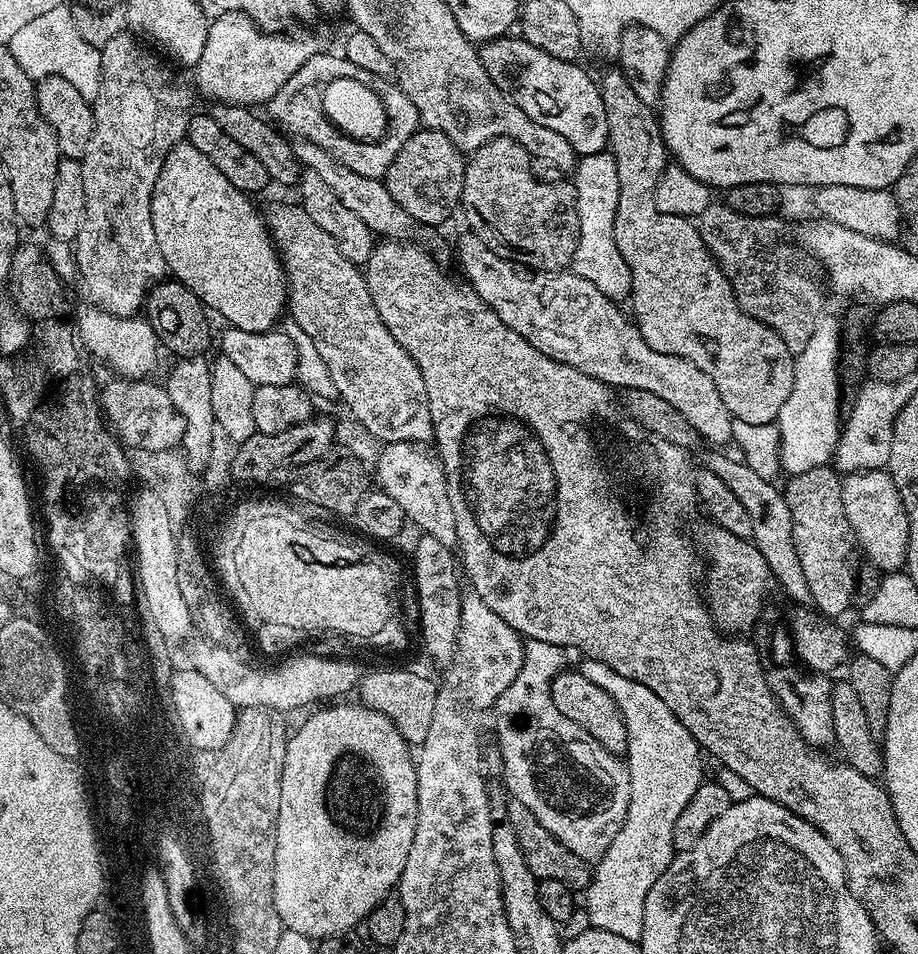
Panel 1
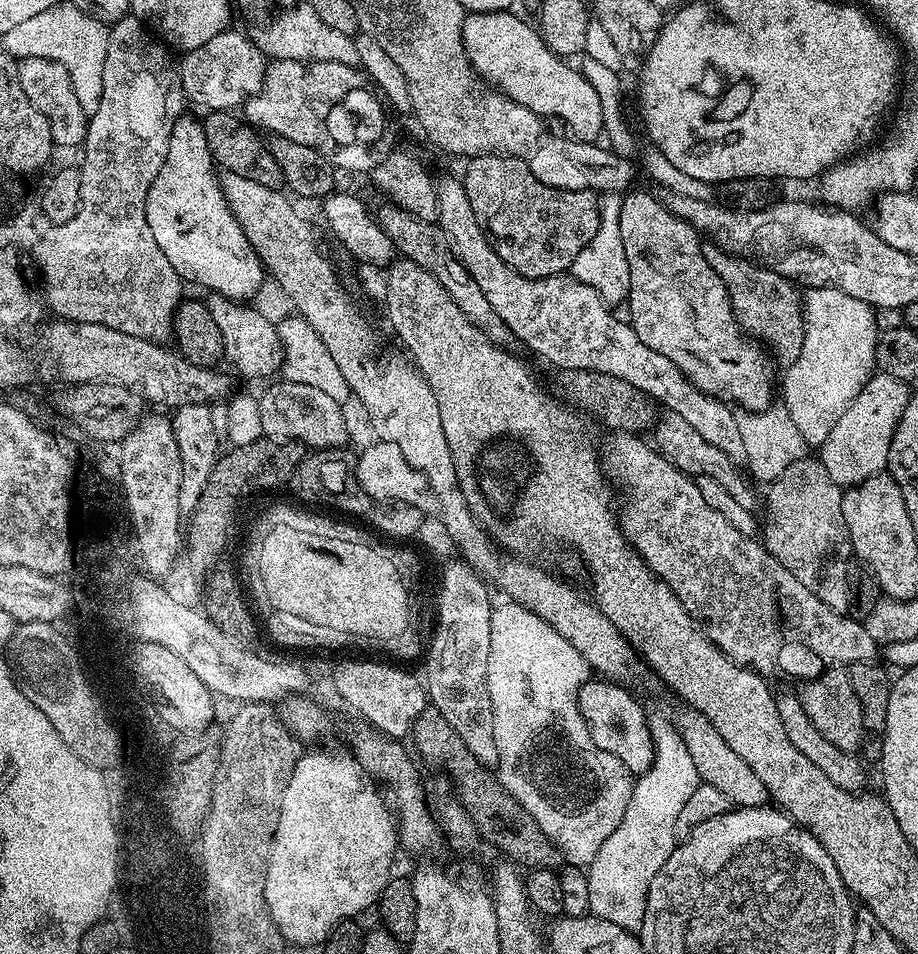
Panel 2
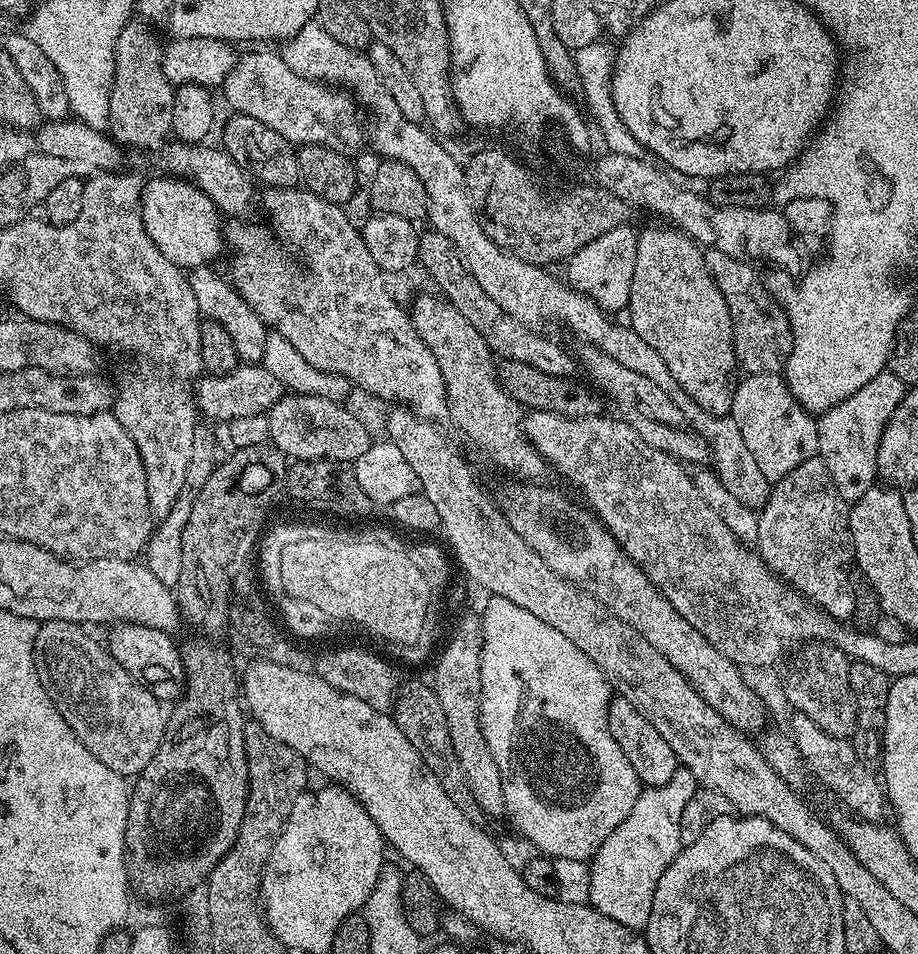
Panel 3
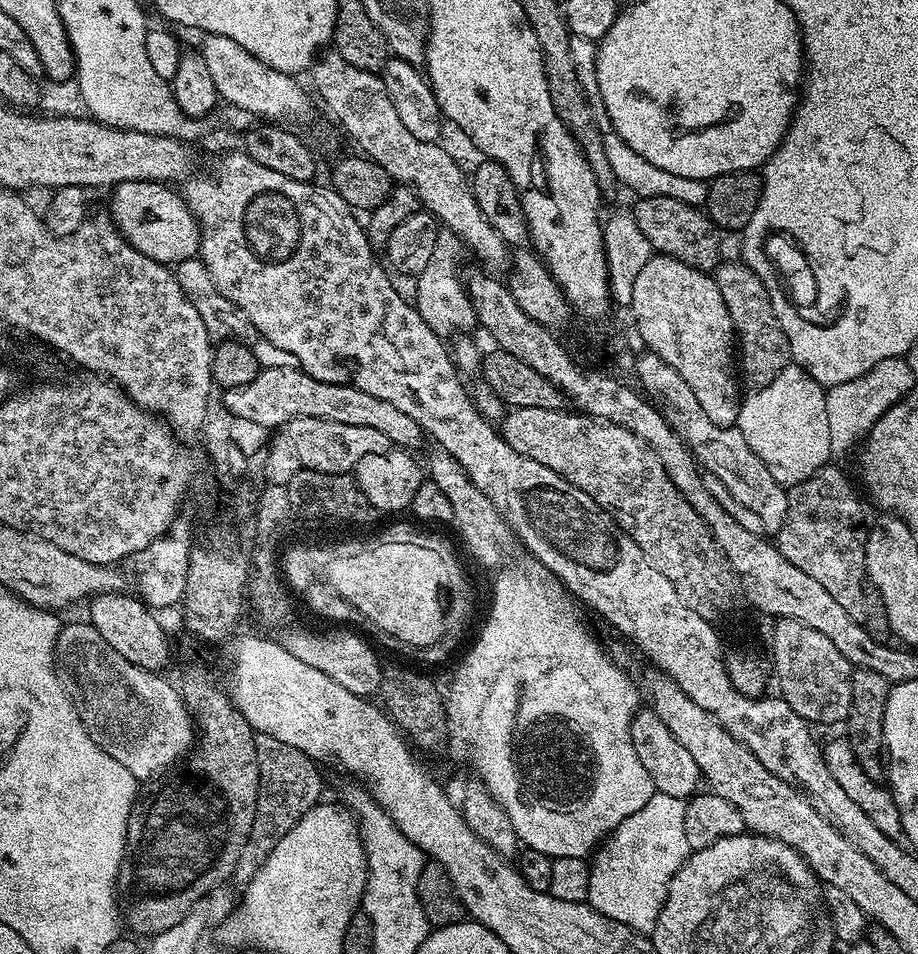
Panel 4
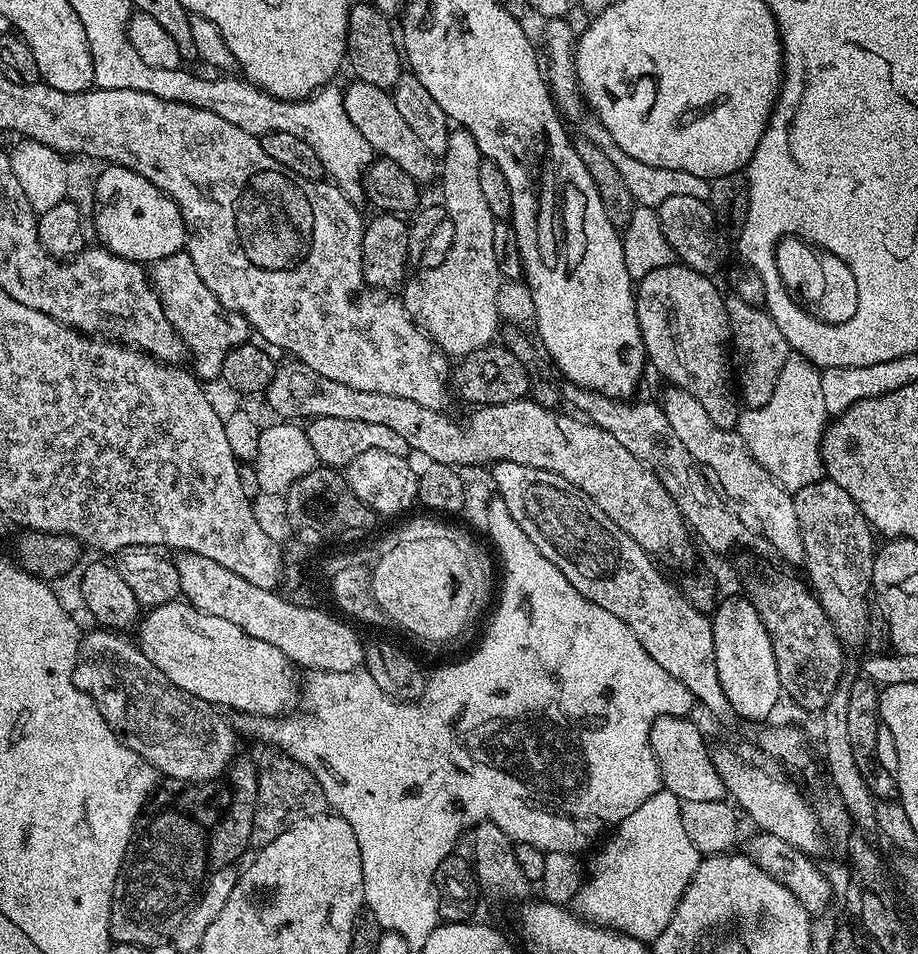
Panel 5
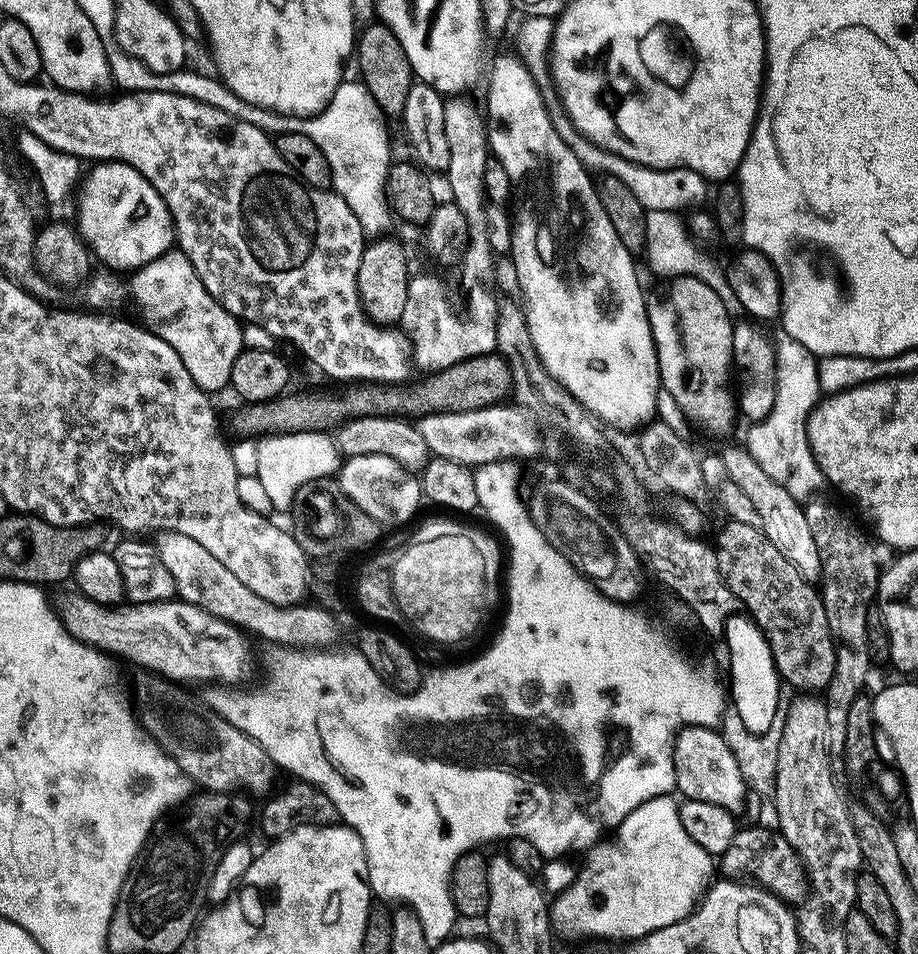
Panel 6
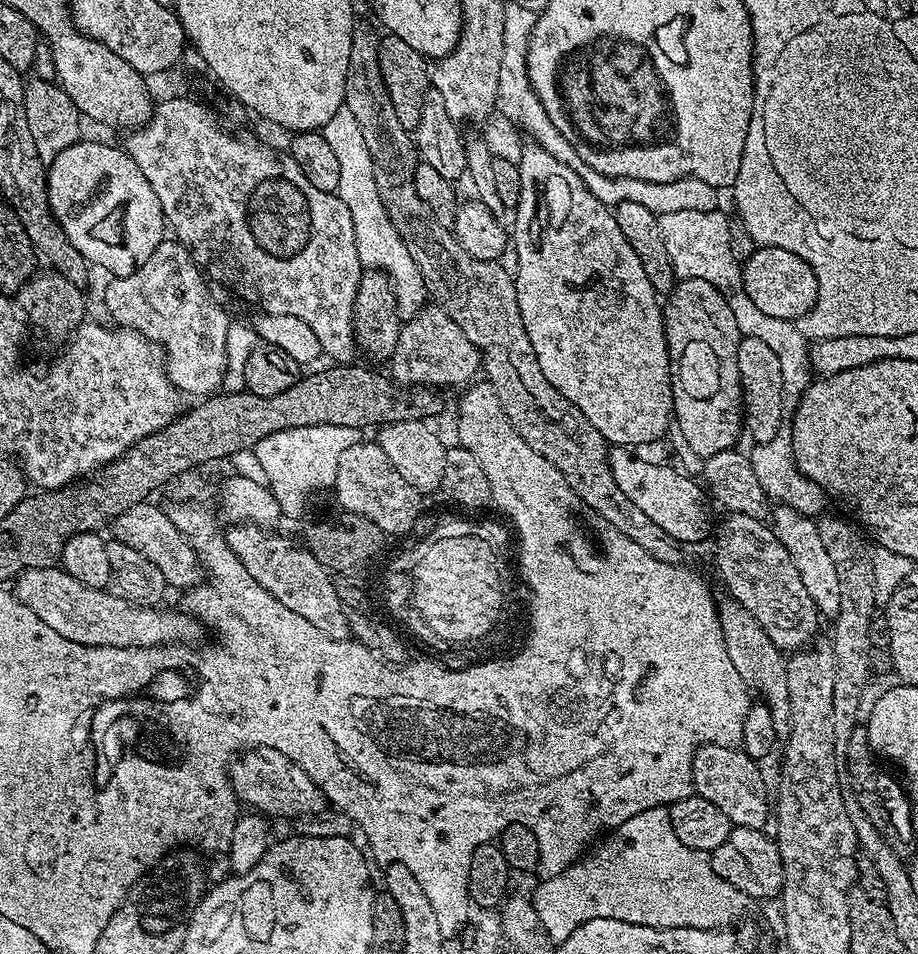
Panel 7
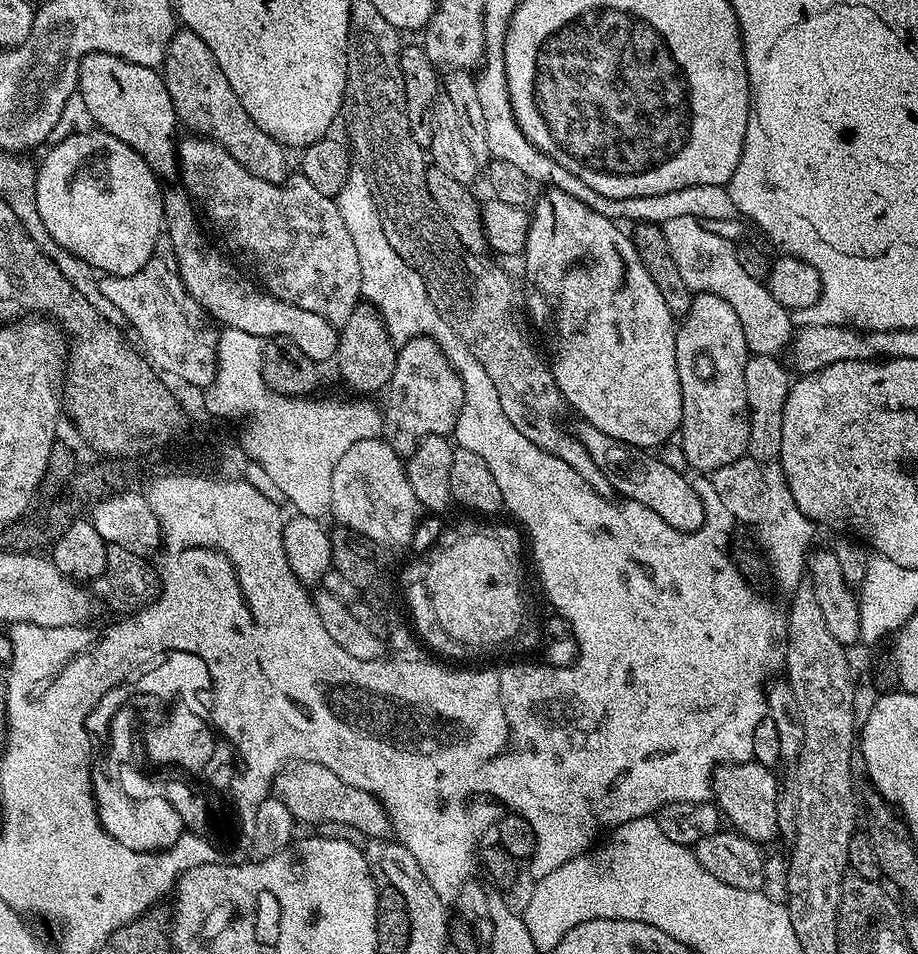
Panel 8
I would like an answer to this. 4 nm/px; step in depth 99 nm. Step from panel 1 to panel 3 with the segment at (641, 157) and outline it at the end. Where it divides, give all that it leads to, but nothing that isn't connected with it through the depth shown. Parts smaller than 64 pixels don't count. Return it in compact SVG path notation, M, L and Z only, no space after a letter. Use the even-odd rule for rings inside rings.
M664 226L668 228L640 228L636 241L638 242L638 262L634 264L634 282L630 282L630 298L626 309L627 323L638 334L638 338L642 338L642 342L646 342L646 346L650 346L658 354L658 358L662 358L662 362L666 362L666 370L670 370L670 374L674 374L674 382L678 382L678 386L682 386L682 390L686 390L686 394L694 402L698 402L698 406L702 410L706 410L715 416L728 416L732 411L732 393L734 385L737 383L738 365L736 362L736 351L734 350L734 342L732 341L732 323L730 322L730 310L726 306L726 298L722 298L722 290L718 290L718 286L714 282L714 278L710 274L710 270L704 261L704 252L701 245L691 240L686 233L680 231L675 226Z

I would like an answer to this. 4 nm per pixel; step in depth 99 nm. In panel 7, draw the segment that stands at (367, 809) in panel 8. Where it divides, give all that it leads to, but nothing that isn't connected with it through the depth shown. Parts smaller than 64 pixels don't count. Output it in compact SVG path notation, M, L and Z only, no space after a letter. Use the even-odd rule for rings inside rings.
M250 748L241 751L231 761L230 779L237 797L247 807L248 804L252 807L249 809L268 818L309 816L315 812L325 811L326 808L324 791L313 782L310 774L306 774L306 770L302 770L300 761L291 760L286 754L273 748Z

